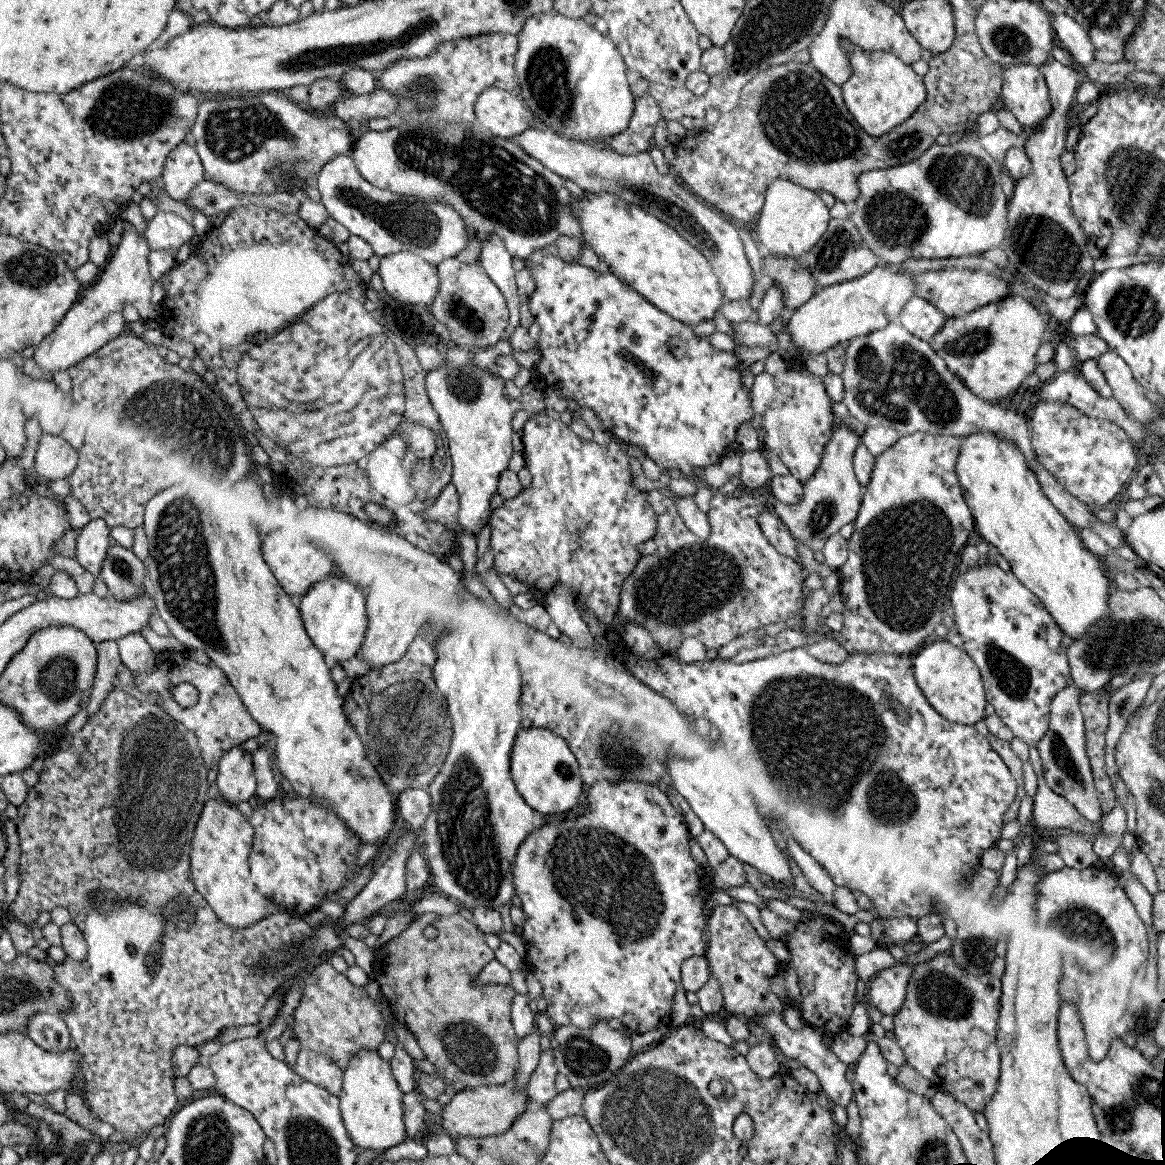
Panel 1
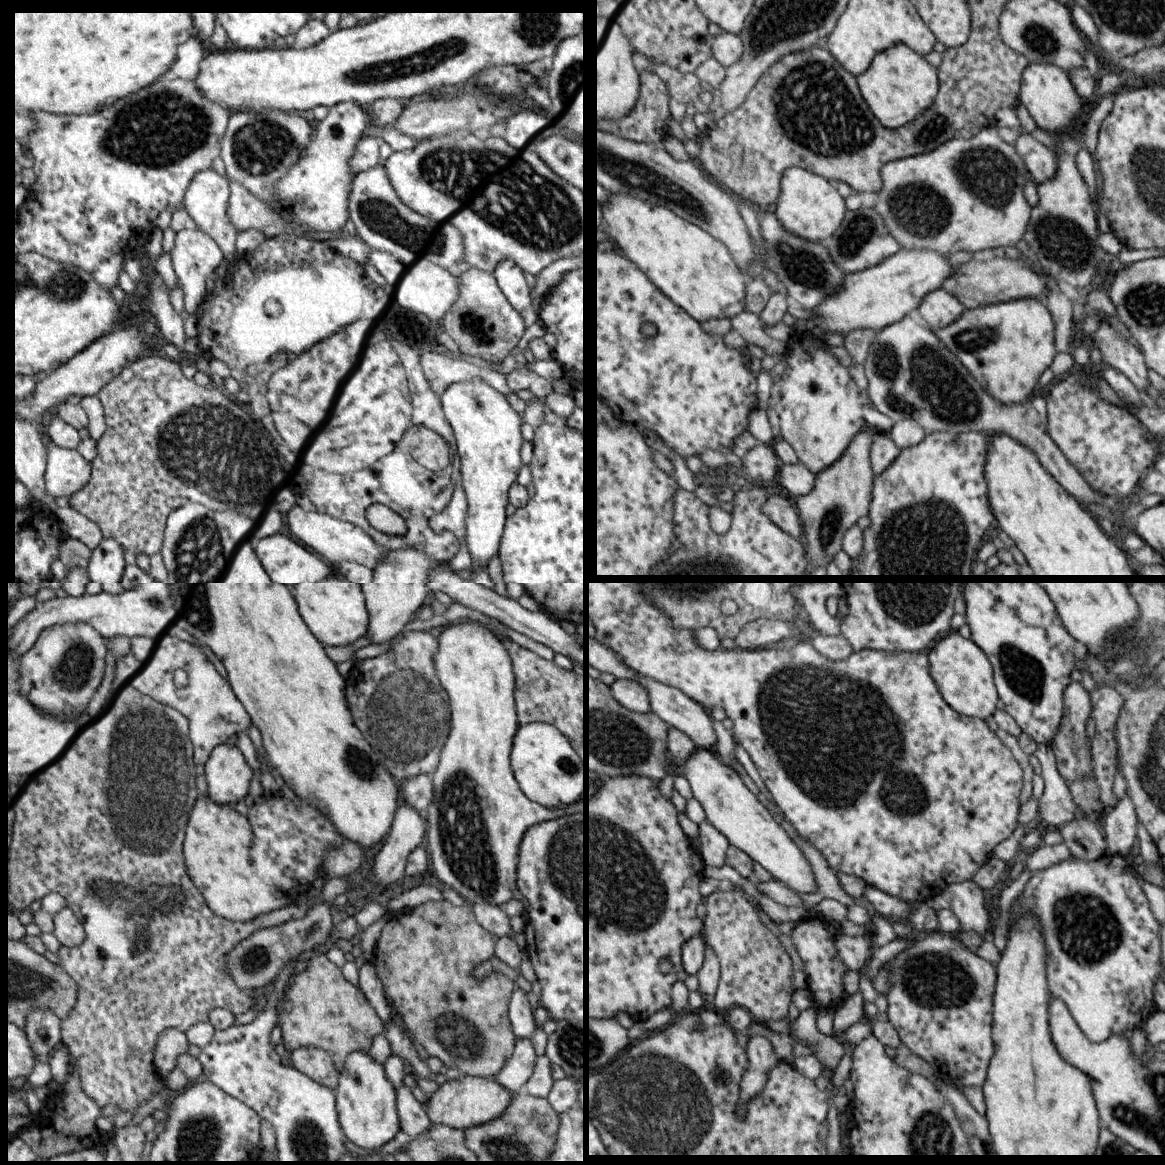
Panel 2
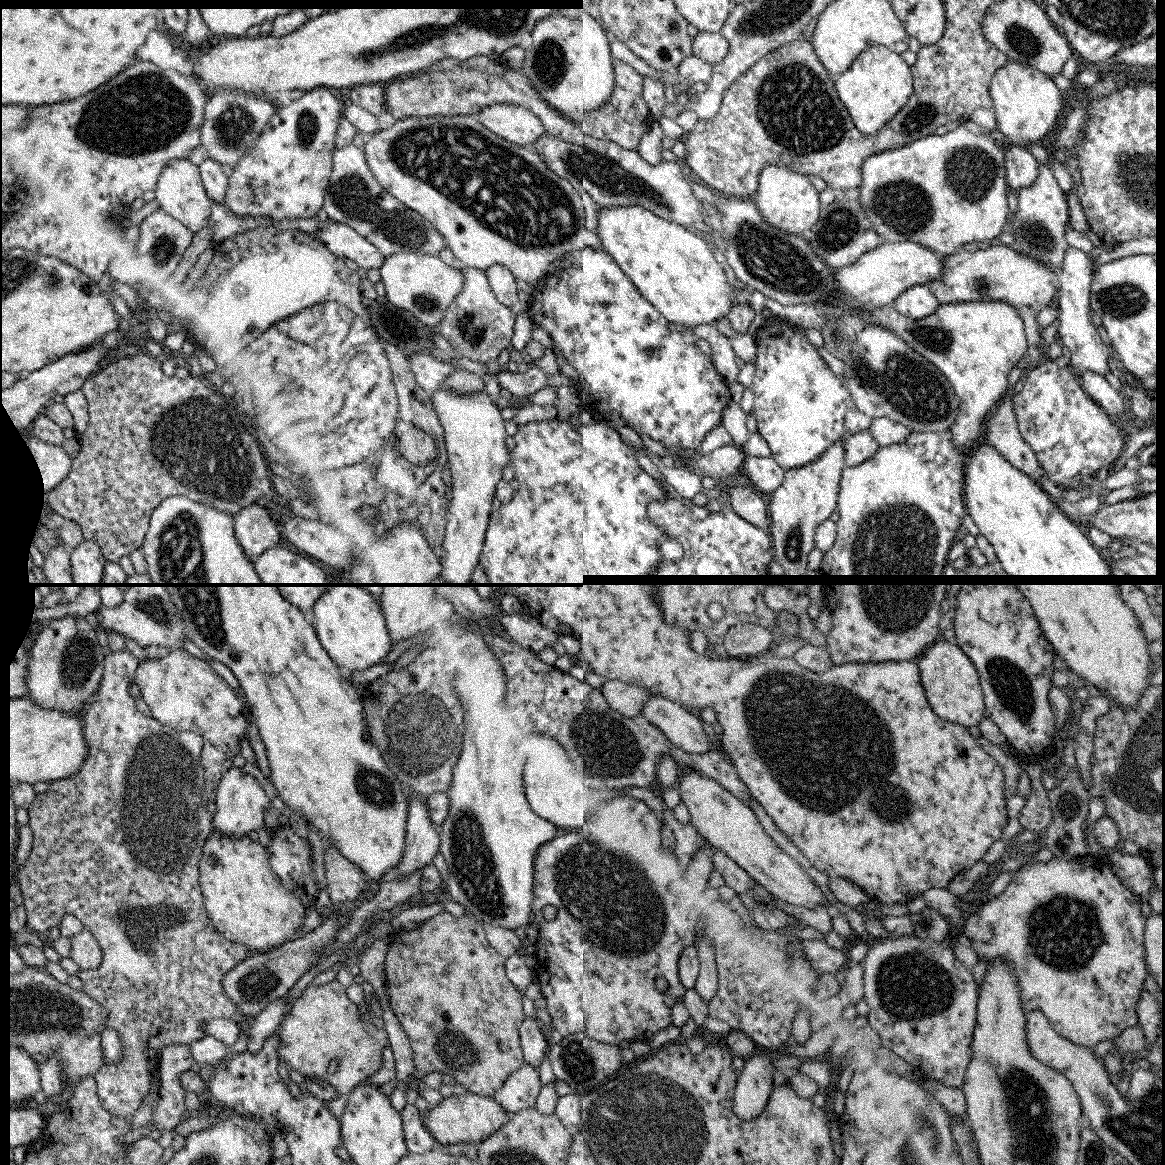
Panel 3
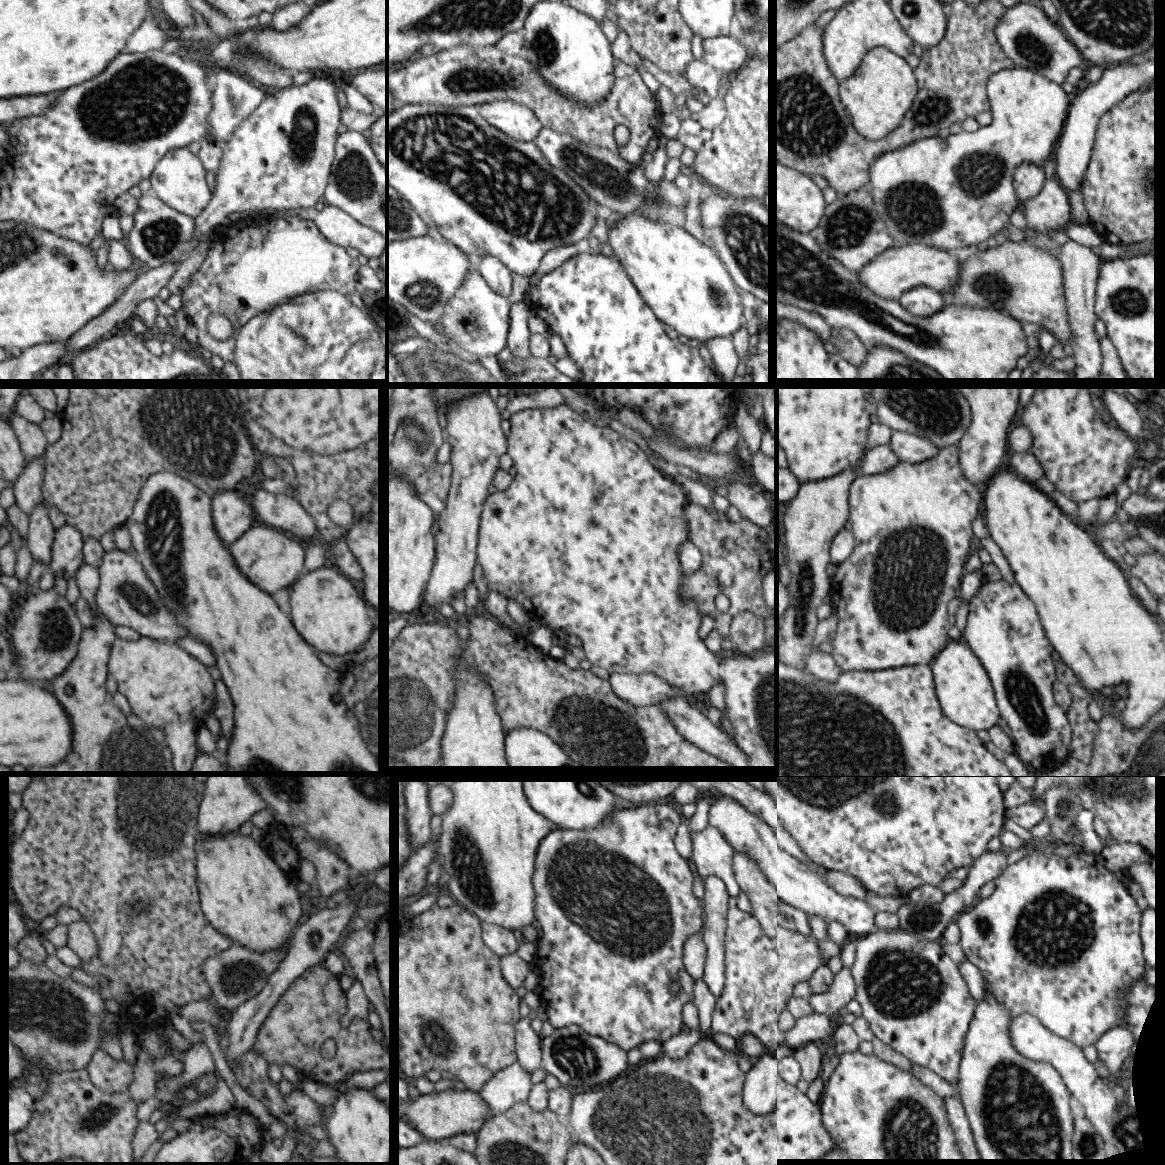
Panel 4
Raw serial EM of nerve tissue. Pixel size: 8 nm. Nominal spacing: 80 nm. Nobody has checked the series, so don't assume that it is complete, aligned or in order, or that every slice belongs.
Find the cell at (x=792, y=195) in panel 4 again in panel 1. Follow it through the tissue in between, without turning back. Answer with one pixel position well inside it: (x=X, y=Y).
(x=793, y=220)

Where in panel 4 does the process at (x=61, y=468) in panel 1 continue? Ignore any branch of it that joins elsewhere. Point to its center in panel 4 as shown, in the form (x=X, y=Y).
(x=35, y=442)

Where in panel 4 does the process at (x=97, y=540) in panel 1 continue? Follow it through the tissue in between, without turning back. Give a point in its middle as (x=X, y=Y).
(x=69, y=558)

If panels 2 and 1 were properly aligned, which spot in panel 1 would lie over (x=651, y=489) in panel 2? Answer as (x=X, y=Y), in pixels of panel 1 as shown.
(x=635, y=497)

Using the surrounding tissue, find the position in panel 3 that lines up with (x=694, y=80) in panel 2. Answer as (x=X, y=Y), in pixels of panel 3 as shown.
(x=674, y=81)

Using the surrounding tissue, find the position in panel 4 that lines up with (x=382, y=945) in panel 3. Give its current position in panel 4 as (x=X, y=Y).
(x=375, y=932)

